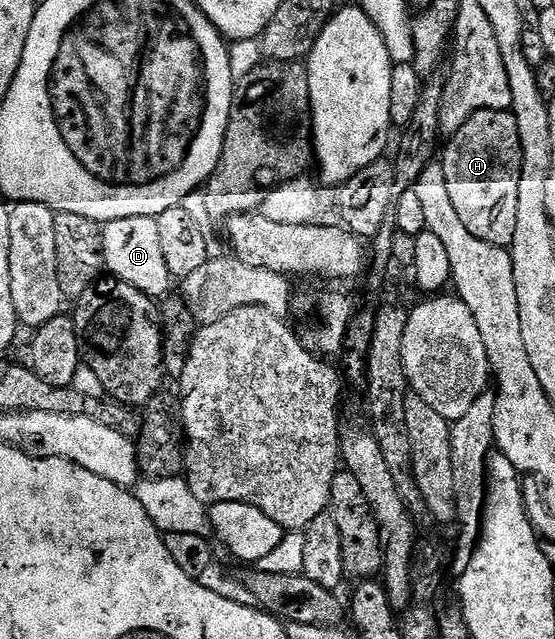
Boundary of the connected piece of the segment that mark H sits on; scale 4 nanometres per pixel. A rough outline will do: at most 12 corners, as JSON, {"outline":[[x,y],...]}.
{"outline":[[484,109],[439,163],[463,227],[512,246],[521,144]]}

